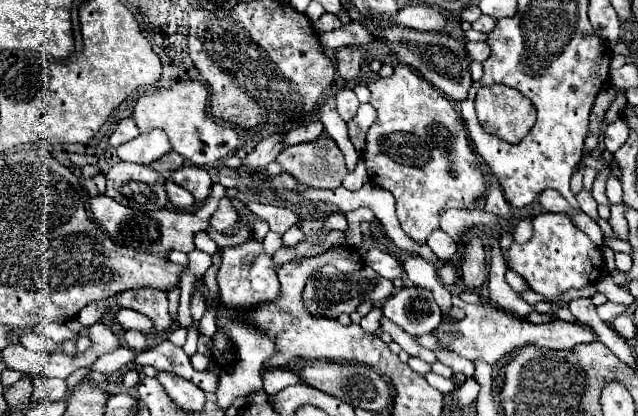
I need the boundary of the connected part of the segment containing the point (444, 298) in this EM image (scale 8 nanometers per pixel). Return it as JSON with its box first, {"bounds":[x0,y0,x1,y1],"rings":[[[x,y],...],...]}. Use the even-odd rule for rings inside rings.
{"bounds":[404,254,452,314],"rings":[[[408,254],[408,258],[404,260],[404,272],[414,286],[422,286],[426,290],[432,290],[434,300],[438,300],[438,306],[442,308],[444,314],[450,310],[450,306],[452,306],[450,296],[452,294],[442,284],[442,280],[438,276],[438,268],[432,260],[426,260],[418,254]]]}

